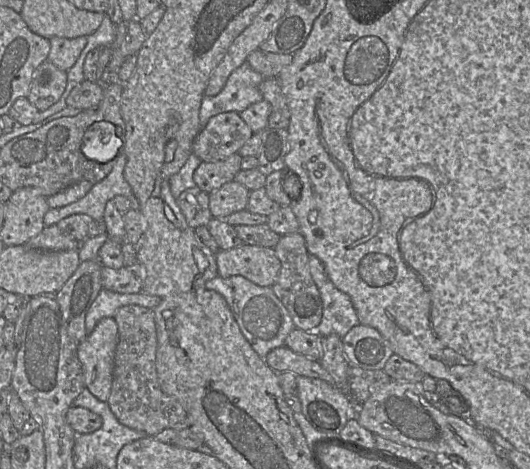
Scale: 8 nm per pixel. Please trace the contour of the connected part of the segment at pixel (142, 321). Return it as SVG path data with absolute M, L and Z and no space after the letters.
M126 305L116 311L114 319L118 326L118 344L115 352L111 392L107 400L113 414L122 425L143 431L148 436L155 436L167 428L180 431L189 427L190 420L183 406L174 397L163 393L158 383L156 370L157 333L153 309L138 305Z

